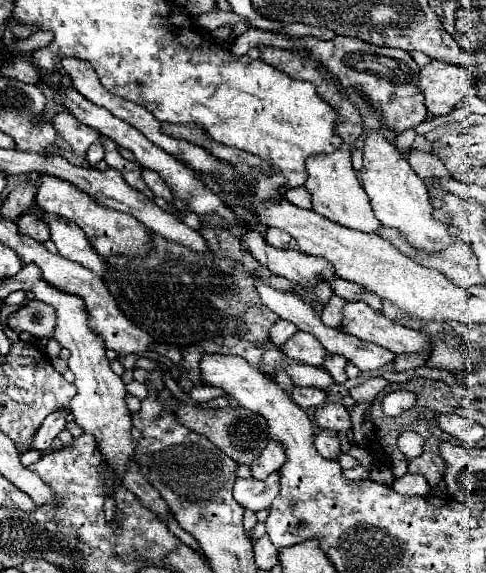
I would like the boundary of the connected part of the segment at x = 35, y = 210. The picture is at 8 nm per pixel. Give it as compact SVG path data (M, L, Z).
M34 203L28 209L28 213L20 215L20 219L18 219L18 231L22 231L24 235L28 235L28 237L32 237L32 239L36 239L40 243L44 243L46 239L50 239L48 223L42 219L42 213L44 211L40 209L40 205Z

